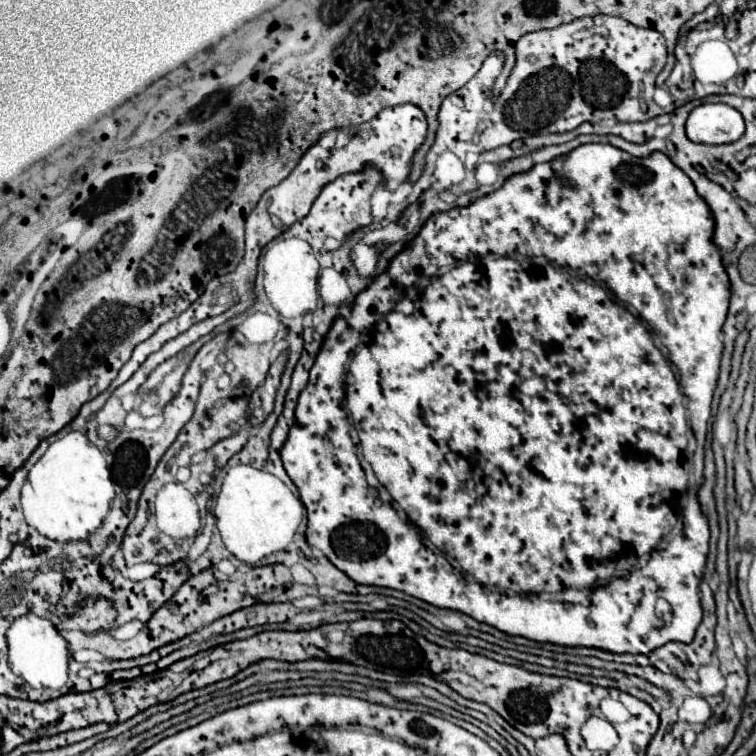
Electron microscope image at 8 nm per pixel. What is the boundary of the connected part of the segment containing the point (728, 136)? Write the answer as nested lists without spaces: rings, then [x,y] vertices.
[[[703,103],[695,107],[687,119],[687,137],[693,143],[733,143],[741,139],[743,133],[743,115],[727,103]]]

